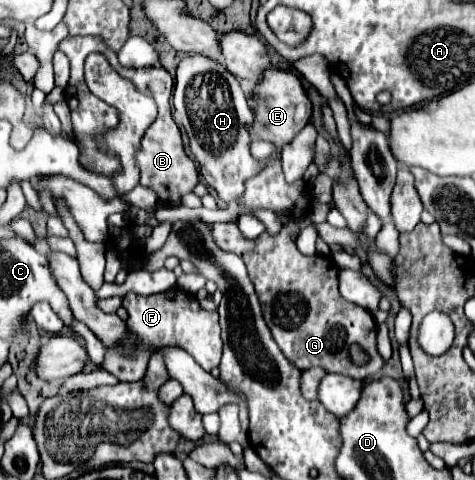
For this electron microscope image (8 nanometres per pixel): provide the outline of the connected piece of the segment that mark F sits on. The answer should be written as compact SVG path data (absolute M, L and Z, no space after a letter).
M168 290L152 296L126 294L122 306L128 310L128 328L134 330L142 346L178 346L184 348L206 372L220 364L222 356L222 340L218 326L218 312L208 312L200 306L196 296L184 290Z

